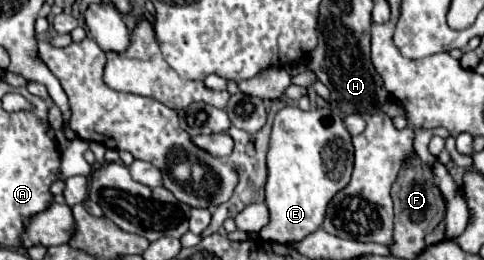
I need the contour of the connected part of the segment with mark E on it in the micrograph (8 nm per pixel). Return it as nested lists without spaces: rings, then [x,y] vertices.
[[[295,105],[283,107],[273,121],[267,169],[265,203],[271,219],[267,227],[259,231],[259,237],[273,243],[305,239],[321,227],[329,201],[351,179],[353,145],[341,113],[335,109],[301,111]]]

